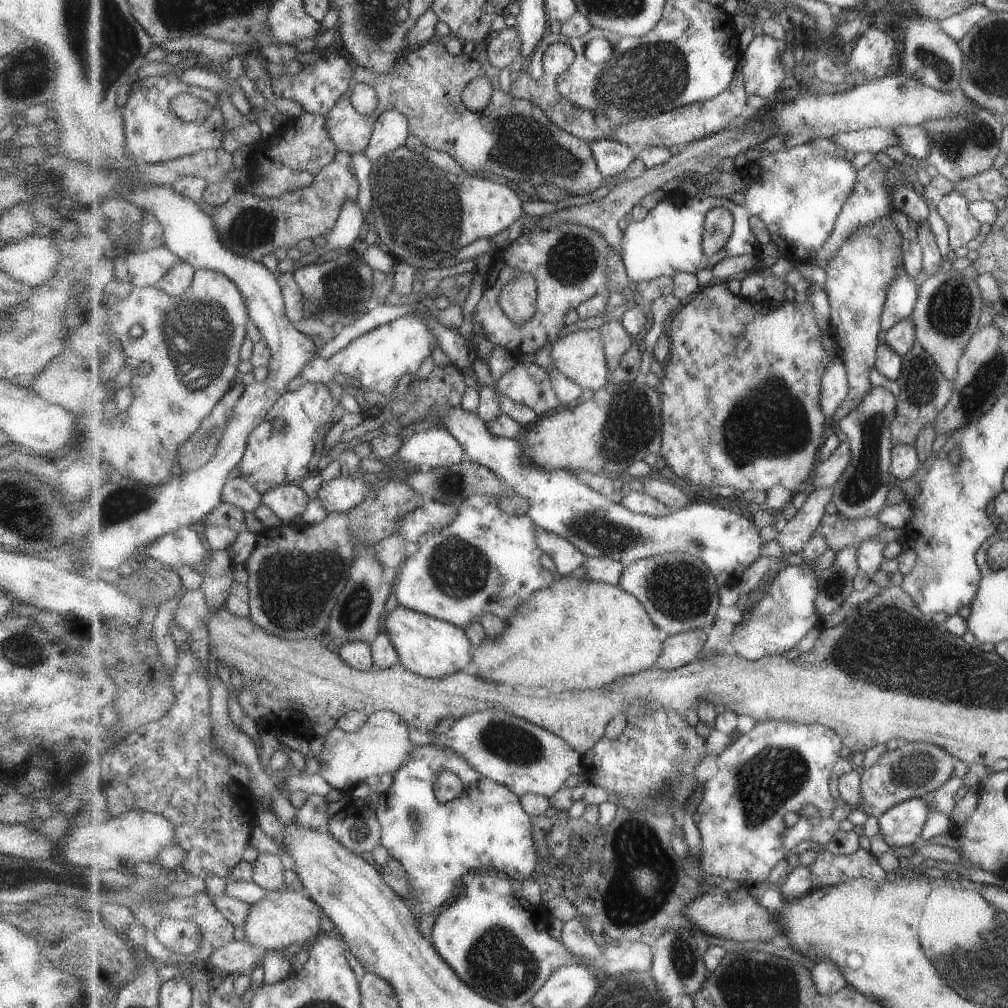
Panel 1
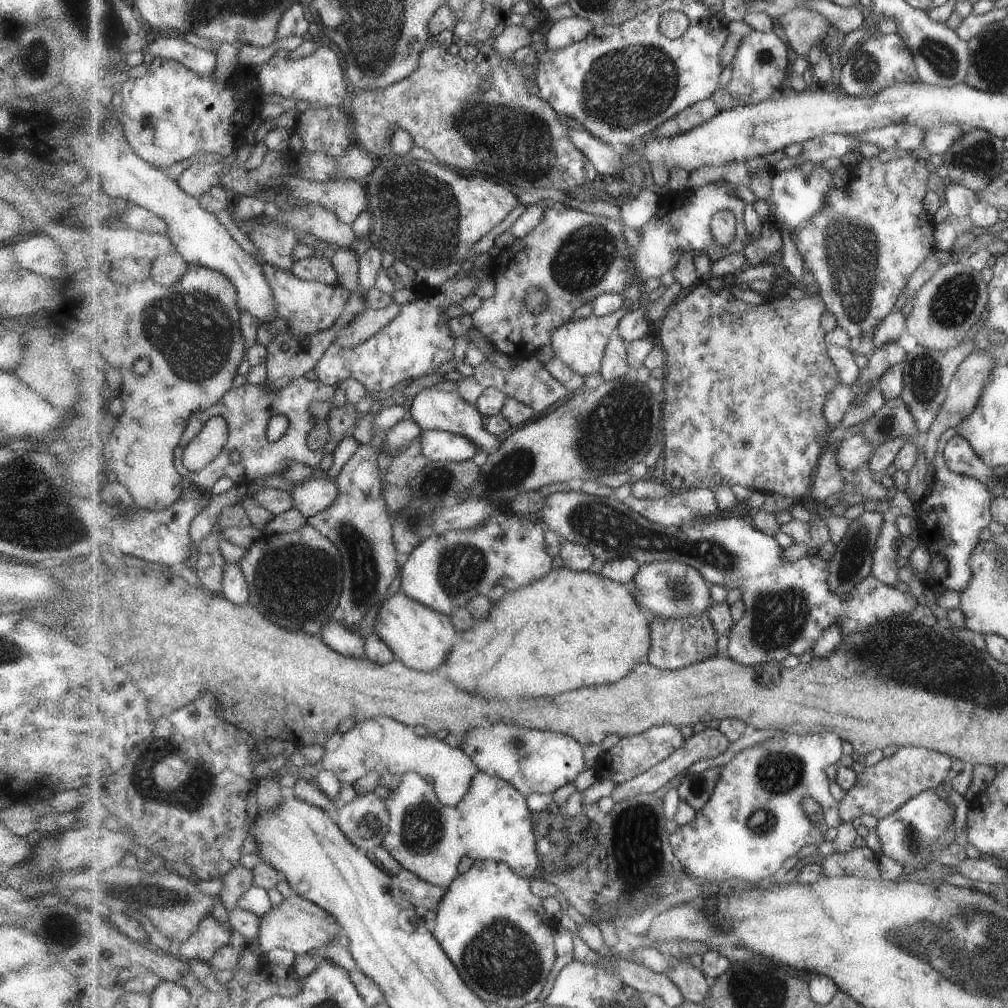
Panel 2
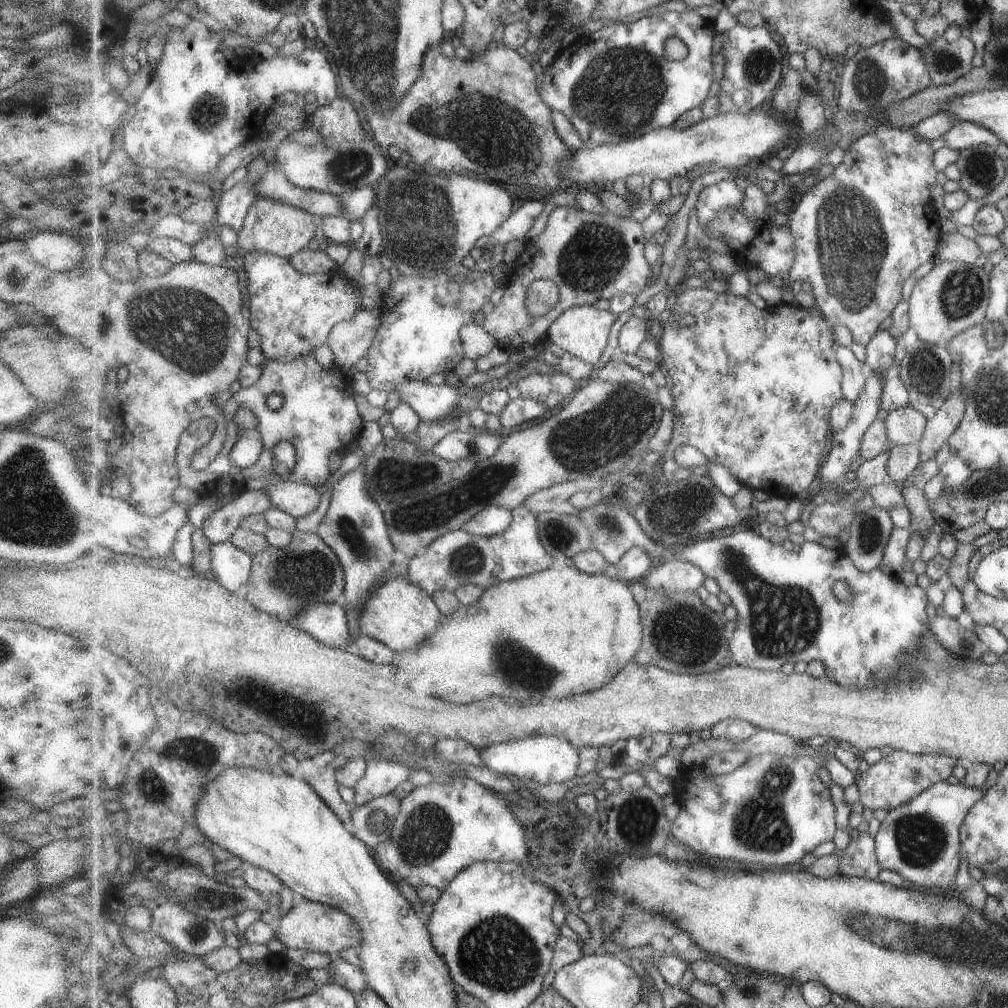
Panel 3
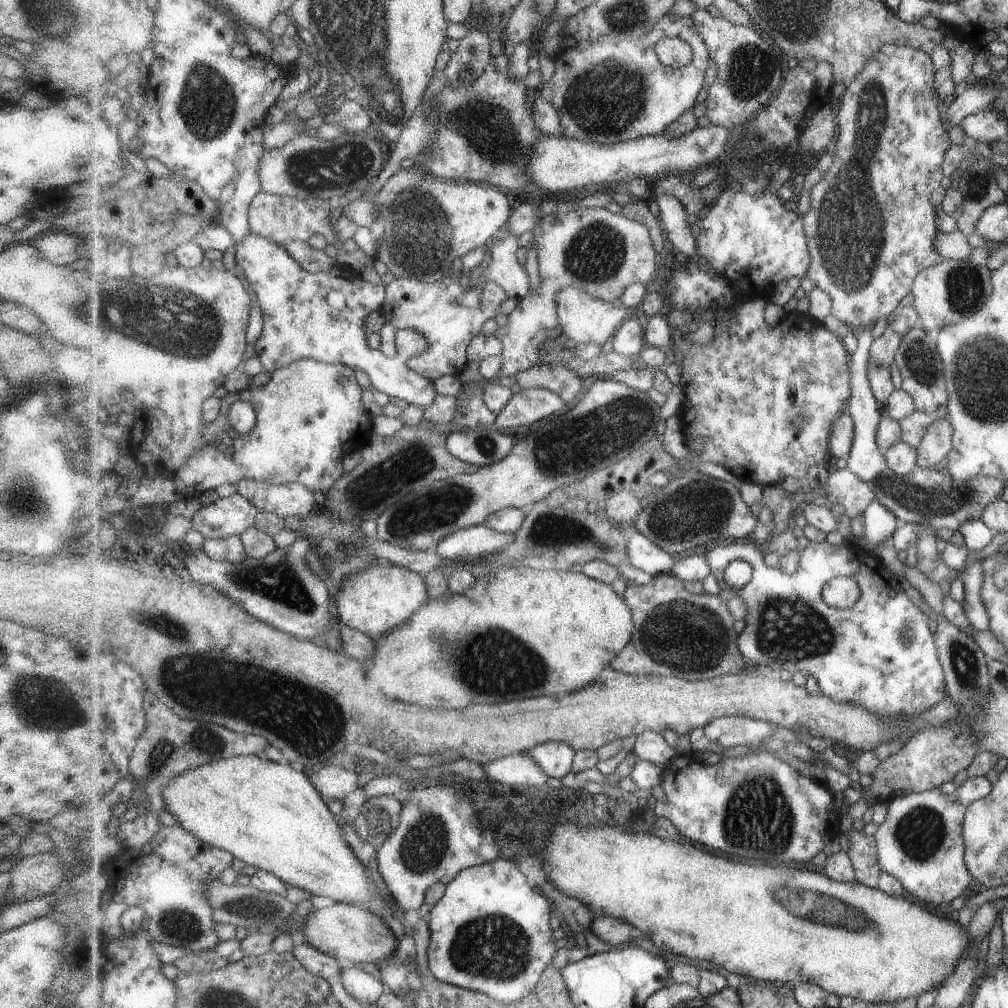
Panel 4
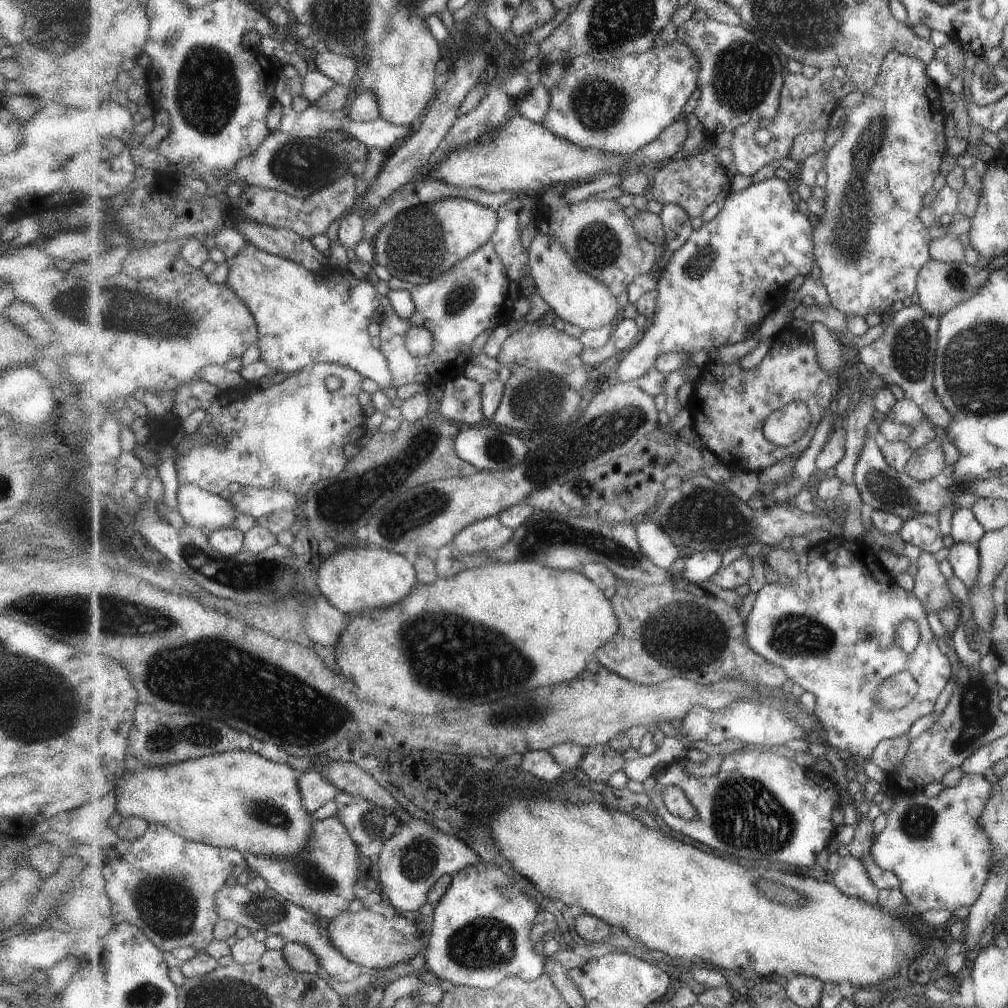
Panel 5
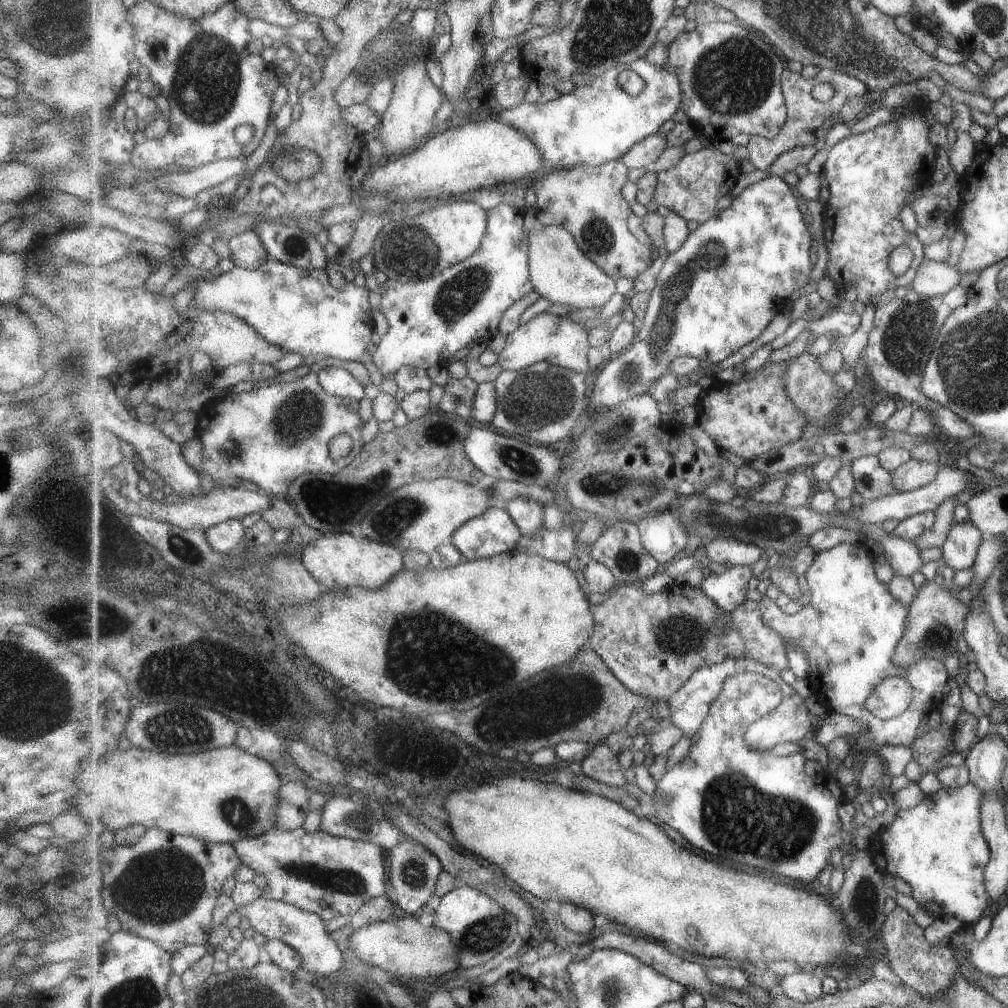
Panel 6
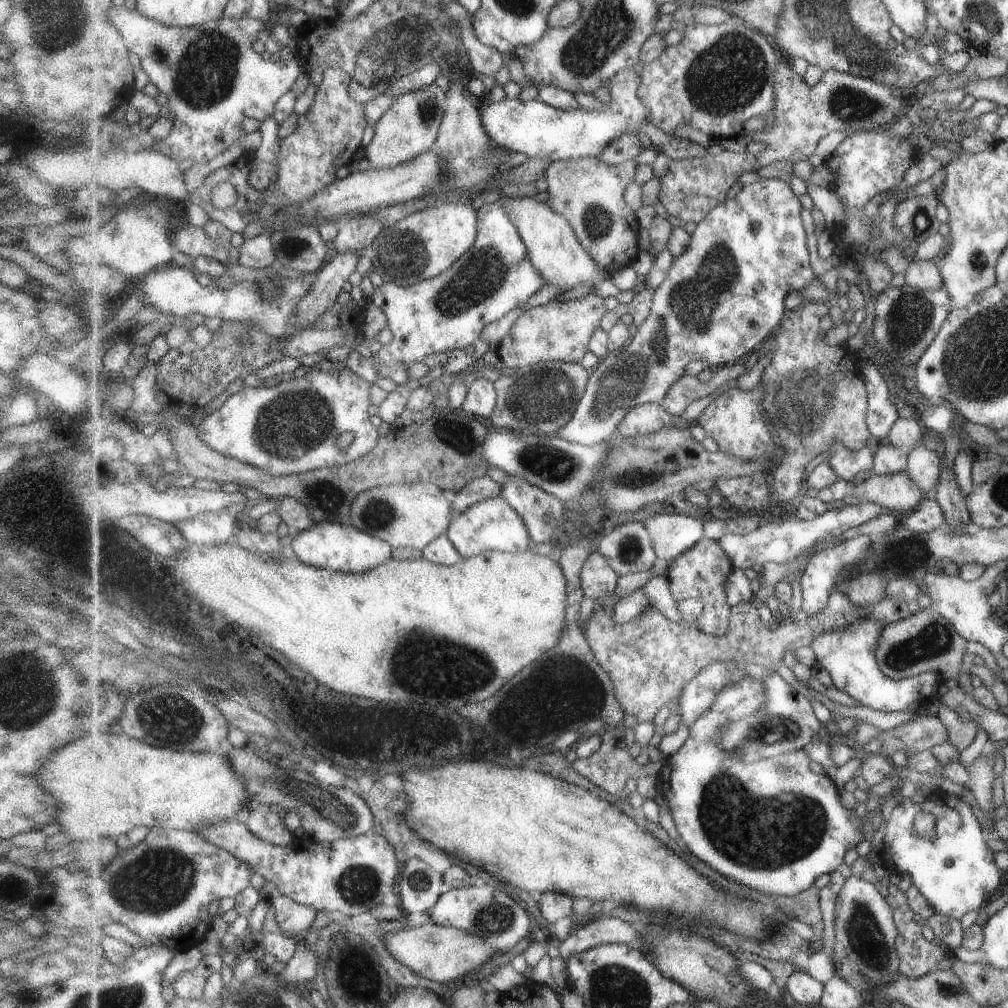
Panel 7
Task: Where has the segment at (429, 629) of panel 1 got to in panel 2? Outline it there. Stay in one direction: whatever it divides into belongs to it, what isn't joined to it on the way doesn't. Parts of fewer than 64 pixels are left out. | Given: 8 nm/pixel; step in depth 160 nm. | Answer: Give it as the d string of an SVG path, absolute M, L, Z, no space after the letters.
M401 591L383 604L374 629L393 650L396 659L408 668L425 672L434 672L447 662L459 642L460 635L450 616L407 598Z

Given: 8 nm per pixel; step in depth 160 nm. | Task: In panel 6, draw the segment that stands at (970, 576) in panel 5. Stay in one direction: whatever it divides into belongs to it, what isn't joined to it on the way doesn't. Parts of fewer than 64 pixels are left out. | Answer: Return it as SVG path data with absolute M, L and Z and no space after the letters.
M972 521L959 524L953 522L948 532L946 541L944 542L942 549L941 564L948 565L953 571L960 571L964 568L969 568L974 564L978 548L983 542L983 534L980 528L977 528Z

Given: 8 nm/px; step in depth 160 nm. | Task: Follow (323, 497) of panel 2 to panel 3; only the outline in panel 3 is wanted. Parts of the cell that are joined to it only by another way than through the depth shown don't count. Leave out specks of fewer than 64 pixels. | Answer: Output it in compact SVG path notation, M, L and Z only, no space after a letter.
M287 479L276 485L269 485L263 491L270 496L272 507L284 510L299 519L309 516L319 506L321 490L313 485Z

